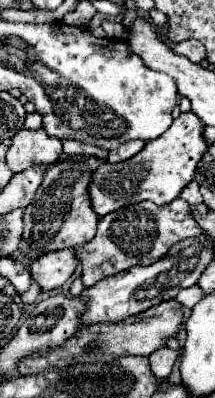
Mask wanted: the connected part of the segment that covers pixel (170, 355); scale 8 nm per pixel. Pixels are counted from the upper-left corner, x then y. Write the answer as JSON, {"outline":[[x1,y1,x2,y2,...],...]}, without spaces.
{"outline":[[160,347,156,349,148,359,150,359,150,371,156,375,158,381,168,379,168,375,172,373,174,361,180,355,178,349,168,349,168,347]]}

